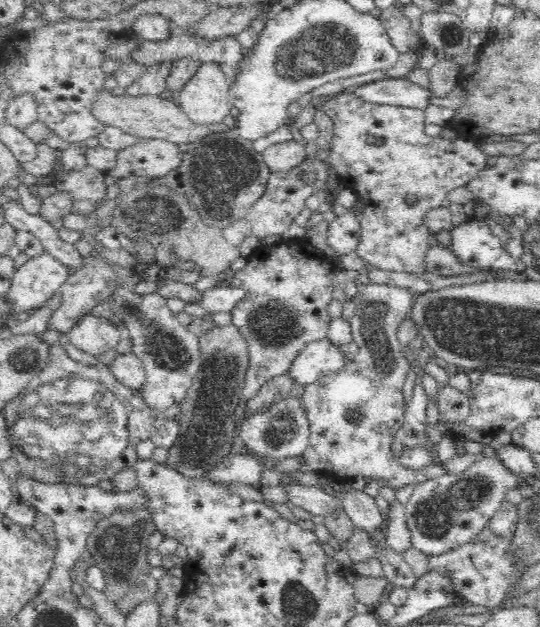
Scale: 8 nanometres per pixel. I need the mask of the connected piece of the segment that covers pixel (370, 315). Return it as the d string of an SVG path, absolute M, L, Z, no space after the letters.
M364 278L356 280L355 285L363 300L357 303L350 325L359 353L339 371L304 387L299 398L301 410L309 421L309 435L298 471L338 481L357 476L365 479L385 477L393 488L403 487L409 481L425 481L440 476L446 473L441 463L432 463L413 475L409 475L409 471L401 471L401 467L397 467L398 456L391 450L395 433L405 420L402 391L411 369L403 355L403 345L398 341L397 332L411 313L414 296L403 288L370 284Z

